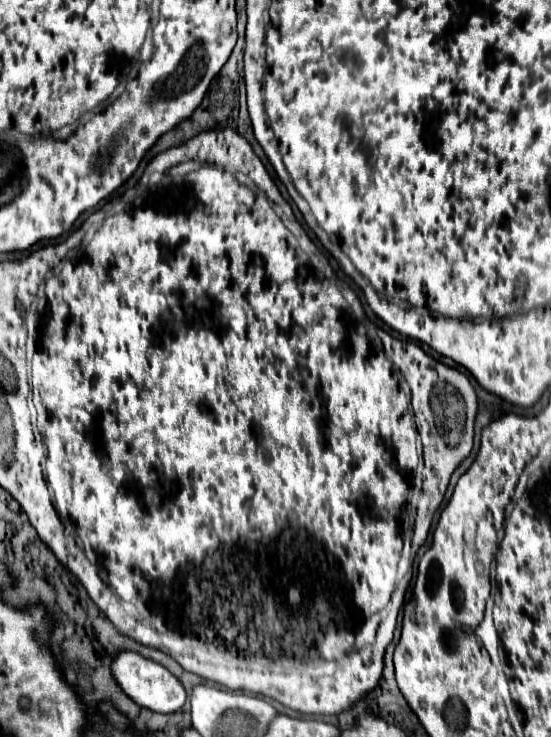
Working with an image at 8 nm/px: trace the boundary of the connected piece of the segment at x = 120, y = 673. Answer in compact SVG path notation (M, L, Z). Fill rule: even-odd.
M130 650L118 652L112 660L110 670L112 670L114 680L122 688L122 692L142 708L148 708L148 710L160 712L160 714L168 714L168 712L180 710L182 704L186 702L186 692L184 692L184 686L180 684L180 680L176 676L172 676L164 666L140 656L138 652L130 652Z

